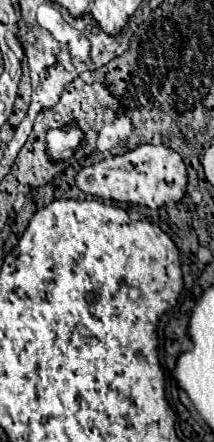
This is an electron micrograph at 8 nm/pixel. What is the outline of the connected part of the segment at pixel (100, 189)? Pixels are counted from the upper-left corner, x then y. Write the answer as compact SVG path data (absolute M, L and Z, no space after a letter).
M140 145L124 155L82 167L82 171L76 175L76 187L86 195L100 197L104 201L144 205L150 209L162 207L166 203L178 203L184 197L186 181L188 175L182 157L162 145Z

